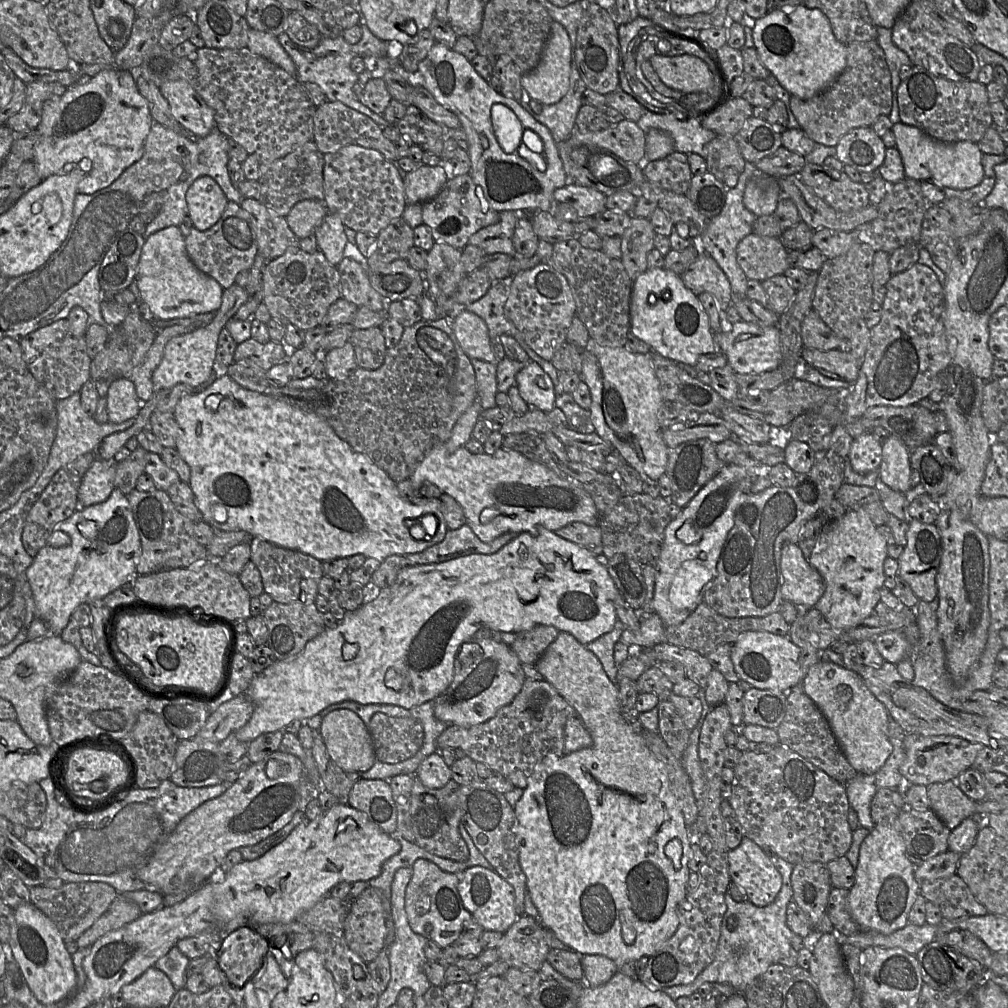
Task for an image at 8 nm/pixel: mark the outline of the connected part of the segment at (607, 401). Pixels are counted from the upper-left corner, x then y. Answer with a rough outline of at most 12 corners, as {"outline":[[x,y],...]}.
{"outline":[[591,338],[594,432],[657,481],[669,448],[650,354]]}

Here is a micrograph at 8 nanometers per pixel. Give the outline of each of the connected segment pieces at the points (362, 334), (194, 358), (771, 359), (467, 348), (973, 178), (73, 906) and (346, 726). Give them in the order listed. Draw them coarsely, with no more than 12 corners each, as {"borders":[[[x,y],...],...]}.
{"borders":[[[380,327],[355,329],[358,367],[375,370],[388,348]],[[224,289],[211,323],[169,340],[154,390],[214,374],[219,333],[248,298]],[[747,321],[714,334],[716,351],[738,374],[781,360],[777,326]],[[464,309],[449,320],[470,359],[495,365],[488,327]],[[893,125],[906,178],[964,190],[985,177],[977,143]],[[104,882],[29,888],[31,903],[76,941],[118,895]],[[351,710],[325,715],[319,733],[332,761],[366,772],[377,760]]]}

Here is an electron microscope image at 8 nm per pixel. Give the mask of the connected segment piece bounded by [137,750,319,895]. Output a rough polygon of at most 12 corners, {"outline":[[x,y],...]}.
{"outline":[[297,757],[252,763],[185,816],[137,877],[194,893],[231,850],[318,794]]}

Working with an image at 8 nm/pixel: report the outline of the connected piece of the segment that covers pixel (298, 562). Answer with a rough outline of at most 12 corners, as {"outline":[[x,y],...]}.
{"outline":[[260,537],[250,542],[274,602],[314,603],[322,562]]}

